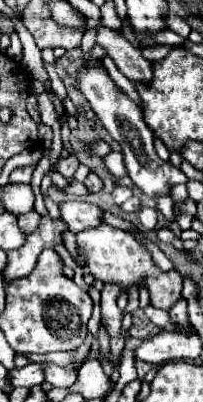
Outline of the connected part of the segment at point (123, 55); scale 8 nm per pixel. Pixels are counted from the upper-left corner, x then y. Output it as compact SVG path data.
M99 25L97 31L97 43L101 43L107 49L107 55L115 61L119 71L139 85L149 85L153 77L151 63L141 57L141 49L133 47L123 35L119 35L113 29L107 29Z

